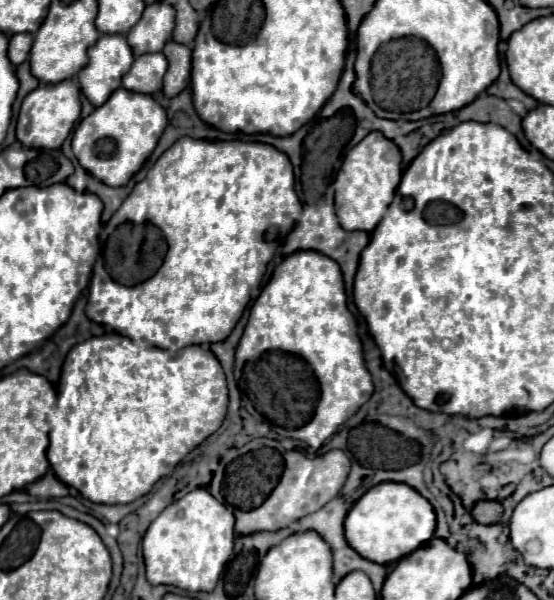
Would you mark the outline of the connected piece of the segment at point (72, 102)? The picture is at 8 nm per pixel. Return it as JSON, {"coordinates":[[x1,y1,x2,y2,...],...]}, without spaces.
{"coordinates":[[66,78,56,84,40,84,24,98,20,106,16,136,24,146,60,148,66,136,72,132,78,118,80,118,80,88,74,78]]}

